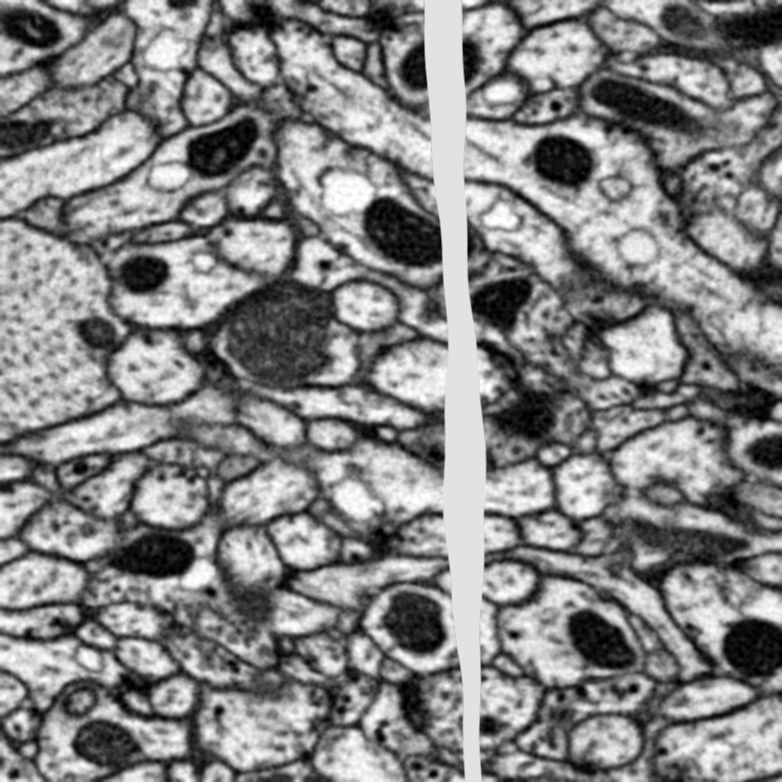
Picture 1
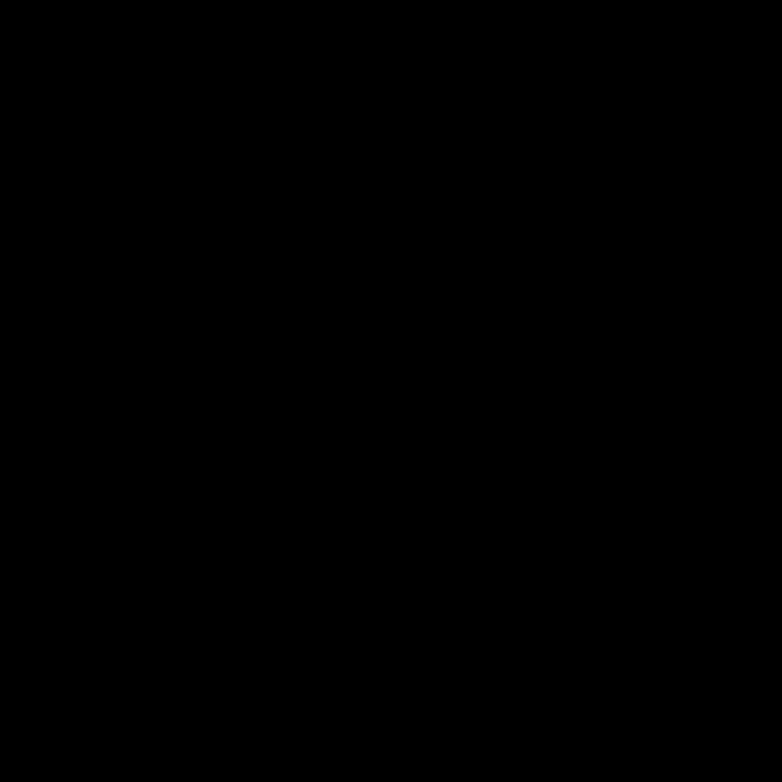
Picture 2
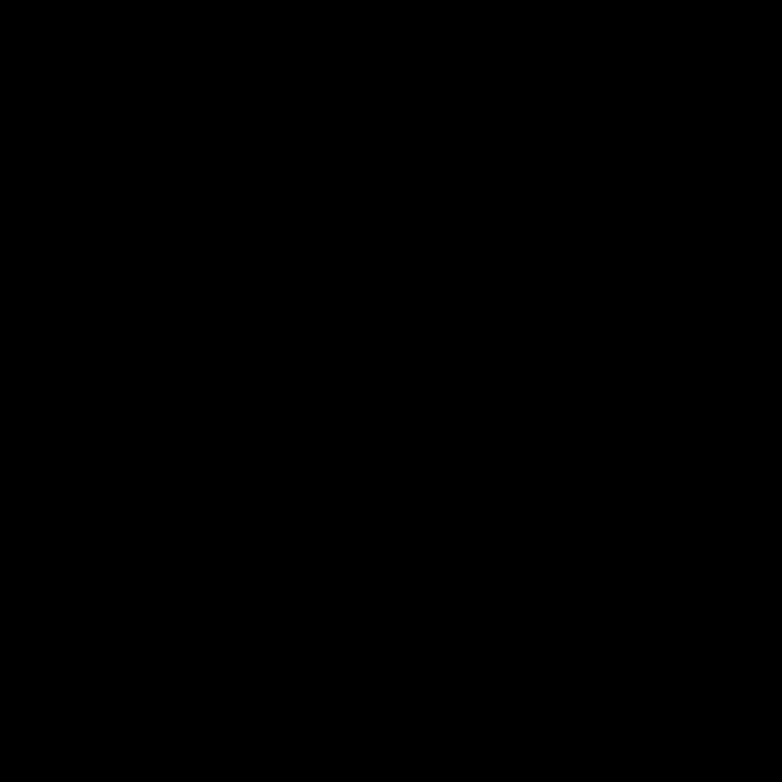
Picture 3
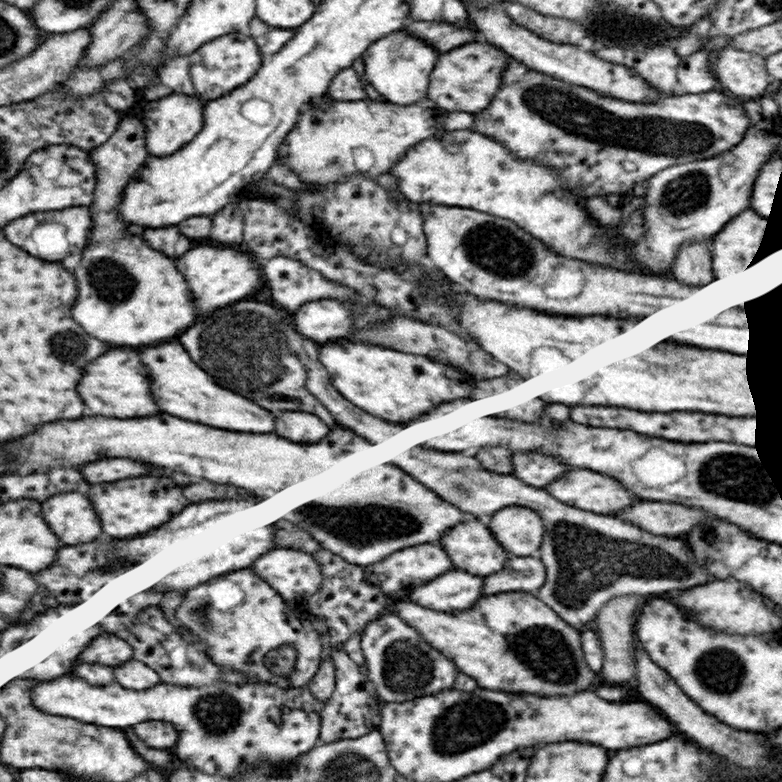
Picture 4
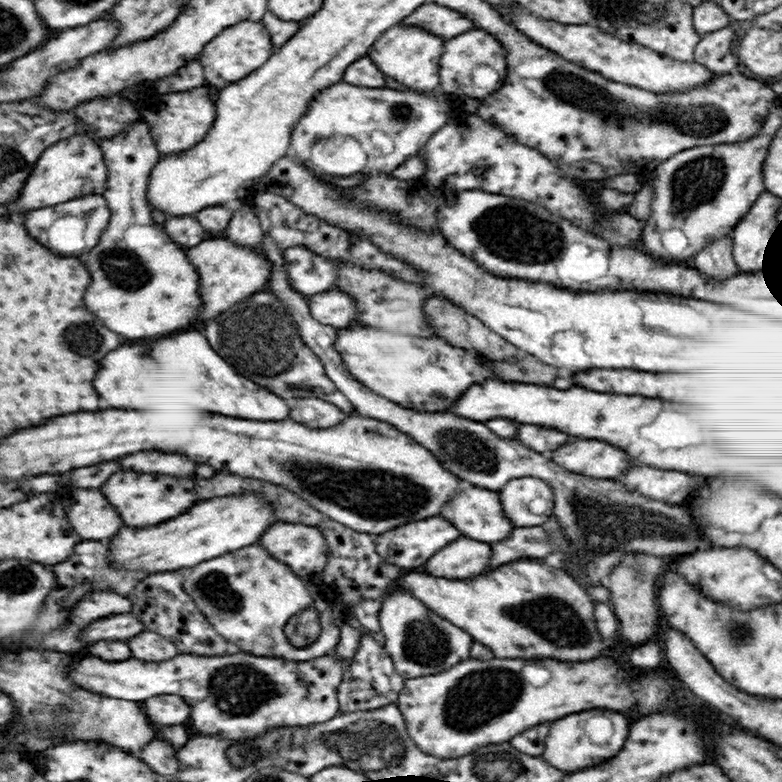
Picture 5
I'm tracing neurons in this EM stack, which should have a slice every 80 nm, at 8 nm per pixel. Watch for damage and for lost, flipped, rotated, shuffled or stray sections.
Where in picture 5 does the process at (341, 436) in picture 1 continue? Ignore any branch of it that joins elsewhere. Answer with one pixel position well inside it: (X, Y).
(313, 413)

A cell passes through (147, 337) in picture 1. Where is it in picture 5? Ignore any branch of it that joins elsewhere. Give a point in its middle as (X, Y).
(131, 380)

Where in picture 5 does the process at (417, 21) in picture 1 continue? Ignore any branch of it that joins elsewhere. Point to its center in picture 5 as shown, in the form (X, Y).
(406, 55)

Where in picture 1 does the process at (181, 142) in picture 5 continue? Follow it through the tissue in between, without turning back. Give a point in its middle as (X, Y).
(208, 101)

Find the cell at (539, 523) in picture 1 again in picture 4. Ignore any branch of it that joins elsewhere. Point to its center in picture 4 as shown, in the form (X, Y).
(473, 550)

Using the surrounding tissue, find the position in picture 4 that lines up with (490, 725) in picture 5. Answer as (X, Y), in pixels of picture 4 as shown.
(469, 755)

